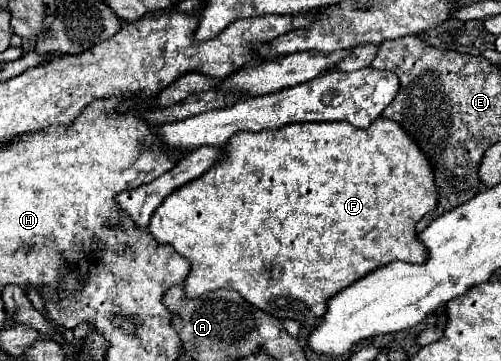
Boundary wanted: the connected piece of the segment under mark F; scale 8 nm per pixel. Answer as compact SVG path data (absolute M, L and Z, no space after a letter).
M384 117L376 119L368 129L356 129L346 121L334 121L334 123L292 123L274 131L262 131L262 133L246 133L238 131L232 135L226 145L222 147L222 155L218 163L214 163L204 175L198 179L178 187L172 191L162 205L154 211L148 233L158 241L160 245L170 245L176 253L180 253L184 259L190 259L190 273L184 281L184 293L186 297L200 297L208 291L216 289L228 289L238 291L248 303L262 309L264 313L278 317L278 319L296 319L296 321L308 321L318 319L324 315L324 303L348 287L350 283L358 281L360 277L368 275L370 271L392 263L392 261L410 261L410 263L422 263L426 259L426 251L422 243L416 239L414 225L436 207L438 193L434 187L434 175L430 169L428 159L418 151L418 145L398 127L394 121L386 121Z

